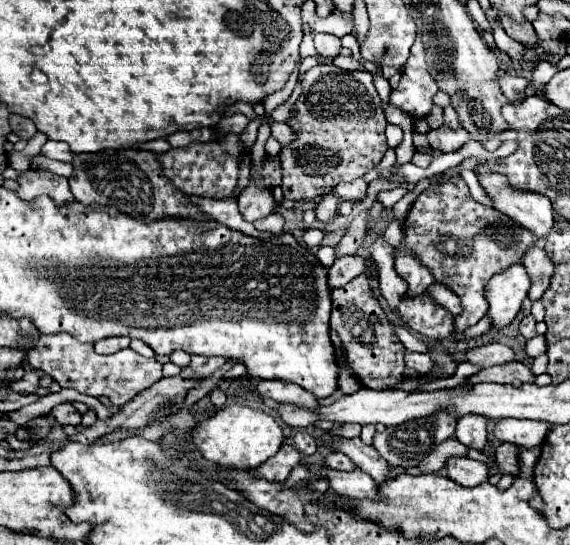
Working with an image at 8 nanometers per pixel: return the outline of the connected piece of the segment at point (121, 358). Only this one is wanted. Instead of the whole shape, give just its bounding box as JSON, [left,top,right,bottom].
[28,336,162,406]

